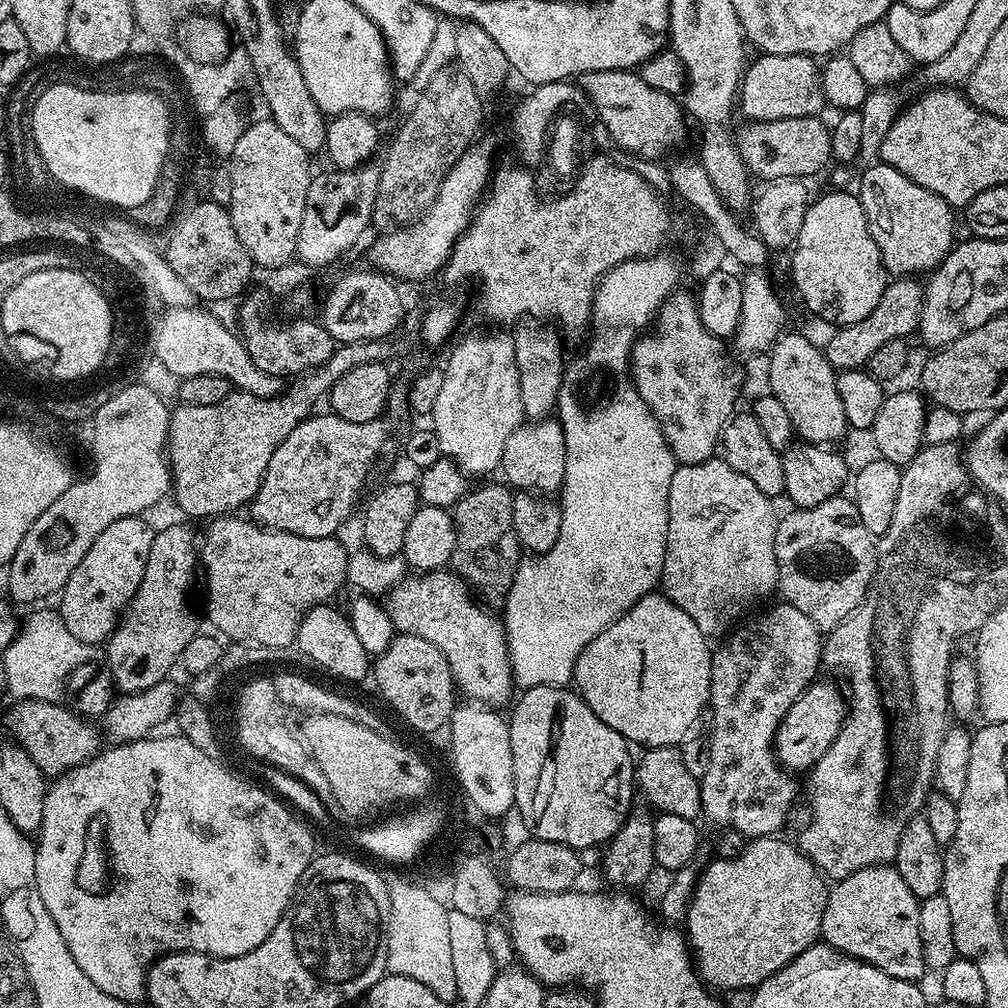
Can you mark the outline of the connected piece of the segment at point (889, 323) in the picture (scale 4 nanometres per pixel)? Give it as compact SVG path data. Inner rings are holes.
M896 278L885 283L884 293L866 318L862 322L845 324L837 327L836 332L829 338L828 344L823 345L824 356L833 368L840 372L845 372L851 368L864 368L870 358L881 346L886 346L886 342L891 340L903 340L911 337L920 327L920 314L922 312L922 302L924 301L924 284L916 278Z

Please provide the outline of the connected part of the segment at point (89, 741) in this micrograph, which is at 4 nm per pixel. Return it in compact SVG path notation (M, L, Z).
M21 700L13 703L13 705L12 713L8 716L9 722L16 724L12 728L11 739L27 750L34 762L44 771L45 777L55 778L60 776L68 769L77 768L80 764L85 764L88 760L94 759L97 752L101 751L101 733L99 731L96 733L88 725L91 723L87 719L81 718L71 708L50 700Z

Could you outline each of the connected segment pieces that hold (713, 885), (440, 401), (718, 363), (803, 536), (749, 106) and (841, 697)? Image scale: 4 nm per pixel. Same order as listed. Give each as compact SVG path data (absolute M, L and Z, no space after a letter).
M771 835L753 839L738 858L713 859L713 864L706 865L704 872L702 868L699 873L692 901L688 904L686 939L696 971L709 989L721 993L732 992L735 988L755 990L766 978L782 970L782 966L798 958L802 950L821 939L820 927L830 891L829 881L795 843L787 844L776 839L780 838Z
M496 330L493 336L468 336L448 356L448 365L443 365L442 391L434 401L430 427L440 443L440 455L447 458L469 477L484 476L496 472L500 466L502 450L510 434L525 419L522 410L522 389L518 387L516 365L516 341L504 330Z
M677 290L660 307L650 331L641 335L632 347L630 383L638 390L642 402L646 402L646 406L659 422L662 434L668 439L670 450L680 464L697 464L713 459L718 452L718 441L721 439L724 425L737 411L736 399L740 396L744 376L736 365L737 357L728 356L728 348L724 344L727 343L721 337L710 334L710 330L702 326L696 296Z
M847 495L831 496L813 508L796 508L779 517L774 534L774 558L778 562L778 592L787 603L798 606L821 630L831 630L860 605L876 572L874 538L862 526L858 510Z
M760 54L757 57L752 65L749 63L743 69L738 91L739 111L741 108L749 121L820 116L825 111L826 101L820 81L821 65L813 57L804 54Z
M817 679L809 684L808 689L786 710L786 718L776 731L774 751L780 767L793 773L807 773L830 750L838 730L844 725L846 715L846 696L828 680Z

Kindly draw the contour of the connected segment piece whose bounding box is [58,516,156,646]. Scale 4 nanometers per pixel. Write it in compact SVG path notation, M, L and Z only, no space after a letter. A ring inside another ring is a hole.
M118 518L118 522L110 522L110 526L94 538L94 546L86 550L86 558L74 566L70 582L66 582L63 592L59 593L58 611L62 622L66 622L66 630L70 630L81 645L103 645L116 629L124 609L136 597L155 537L154 528L144 518Z

